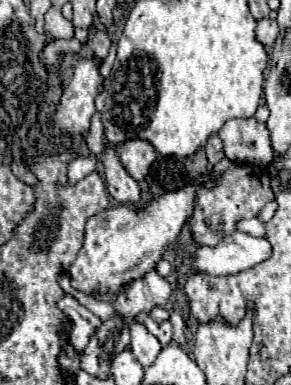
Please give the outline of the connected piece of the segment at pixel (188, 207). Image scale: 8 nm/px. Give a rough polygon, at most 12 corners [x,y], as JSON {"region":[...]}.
{"region":[[206,176],[86,222],[68,272],[86,294],[116,294],[178,238]]}

